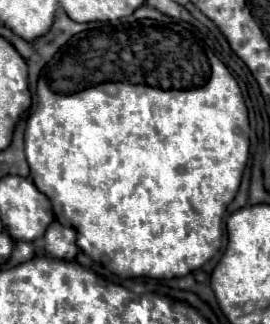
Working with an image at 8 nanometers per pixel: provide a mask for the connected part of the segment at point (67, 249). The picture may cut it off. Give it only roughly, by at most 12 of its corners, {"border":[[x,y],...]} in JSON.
{"border":[[53,221],[45,233],[51,257],[73,261],[76,231]]}

